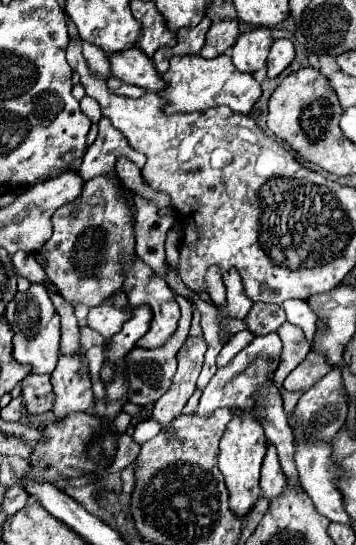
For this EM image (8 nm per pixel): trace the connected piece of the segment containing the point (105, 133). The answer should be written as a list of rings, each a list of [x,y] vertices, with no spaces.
[[[102,116],[98,122],[98,138],[84,154],[84,162],[78,170],[78,174],[84,180],[90,180],[94,176],[112,176],[112,180],[118,182],[118,178],[114,174],[114,162],[118,156],[130,158],[134,164],[138,164],[138,168],[141,170],[147,161],[146,156],[132,150],[130,144],[126,142],[126,138],[122,136],[122,132],[118,132],[110,124],[110,120],[106,120]]]

